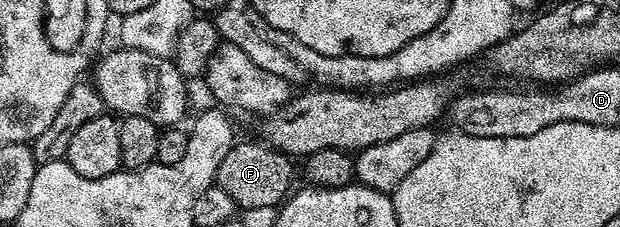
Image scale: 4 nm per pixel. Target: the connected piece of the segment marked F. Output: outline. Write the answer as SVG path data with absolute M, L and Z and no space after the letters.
M236 142L235 146L229 149L229 153L225 153L225 161L221 161L221 169L217 169L215 178L218 187L225 189L225 193L233 197L236 208L243 210L244 207L247 211L263 211L266 207L278 208L292 190L292 160L282 151L268 147L266 142L258 142Z

